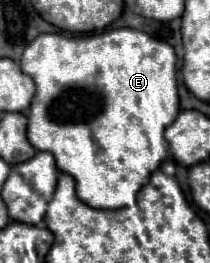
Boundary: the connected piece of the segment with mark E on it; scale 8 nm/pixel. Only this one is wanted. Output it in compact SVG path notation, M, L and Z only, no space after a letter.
M133 28L89 36L39 34L25 48L20 67L37 86L27 114L29 142L37 150L53 154L57 168L75 178L77 198L91 208L115 210L133 206L149 176L167 160L169 144L163 132L179 114L175 62L173 46Z

